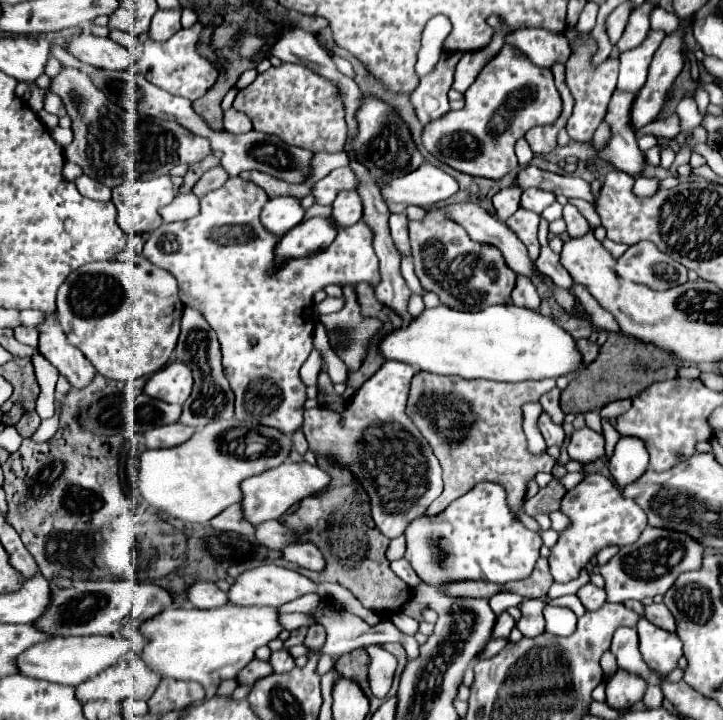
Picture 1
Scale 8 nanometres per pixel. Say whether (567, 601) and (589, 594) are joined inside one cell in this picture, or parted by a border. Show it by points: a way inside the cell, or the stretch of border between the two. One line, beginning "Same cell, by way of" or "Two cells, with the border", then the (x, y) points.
Two cells, with the border (577, 594), (577, 597), (581, 599), (581, 603), (583, 603), (583, 605), (587, 609), (587, 612)

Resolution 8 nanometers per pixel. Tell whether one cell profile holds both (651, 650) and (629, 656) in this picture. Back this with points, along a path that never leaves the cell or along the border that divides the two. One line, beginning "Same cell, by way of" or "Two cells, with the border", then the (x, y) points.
Two cells, with the border (636, 628), (639, 651), (643, 656), (643, 661), (654, 672), (668, 675), (677, 668)

